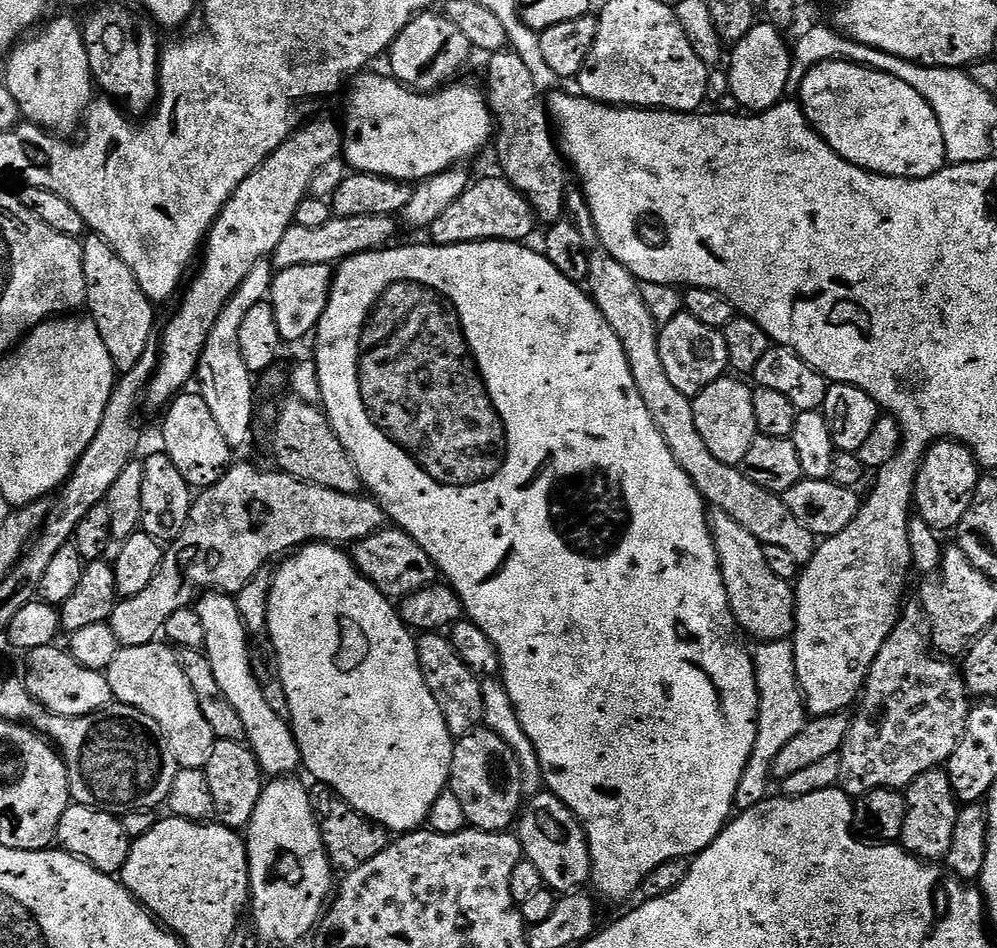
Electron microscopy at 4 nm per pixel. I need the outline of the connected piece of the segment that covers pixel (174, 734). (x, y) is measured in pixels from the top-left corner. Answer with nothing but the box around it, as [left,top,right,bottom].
[106,643,216,769]

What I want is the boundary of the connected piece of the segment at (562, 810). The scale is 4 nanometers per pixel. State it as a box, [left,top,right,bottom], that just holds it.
[518,790,592,892]

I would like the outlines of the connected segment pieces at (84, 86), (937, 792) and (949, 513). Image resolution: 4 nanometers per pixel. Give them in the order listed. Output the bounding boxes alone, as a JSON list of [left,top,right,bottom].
[[2,16,94,134],[899,767,961,862],[912,440,981,533]]

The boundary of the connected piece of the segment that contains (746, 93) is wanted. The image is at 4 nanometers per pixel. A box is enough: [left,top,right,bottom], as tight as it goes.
[727,22,792,114]

